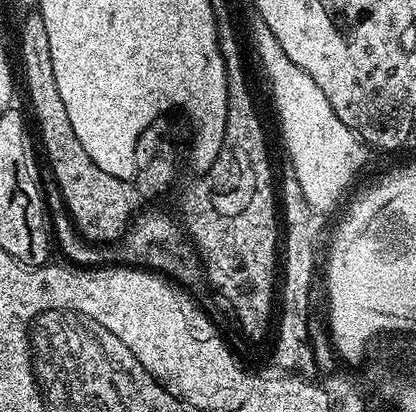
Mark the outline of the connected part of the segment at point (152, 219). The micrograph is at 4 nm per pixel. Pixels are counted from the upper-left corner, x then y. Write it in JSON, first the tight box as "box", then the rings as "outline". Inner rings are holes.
{"box":[42,174,205,289],"outline":[[[51,174],[42,180],[44,207],[48,209],[50,235],[55,247],[65,261],[73,266],[119,266],[121,268],[142,268],[157,273],[173,284],[185,289],[205,287],[204,264],[196,252],[196,247],[188,238],[181,221],[168,212],[148,212],[137,215],[129,224],[127,232],[119,240],[110,244],[98,244],[84,239],[68,214],[68,207]],[[148,212],[148,213],[147,213]],[[145,215],[145,216],[144,216]]]}

